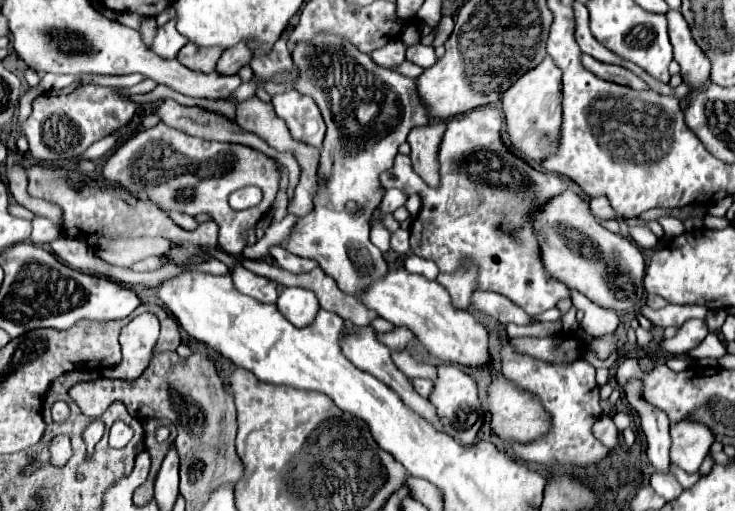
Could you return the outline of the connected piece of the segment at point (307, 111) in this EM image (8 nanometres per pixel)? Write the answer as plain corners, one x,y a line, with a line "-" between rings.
288,90
272,98
276,114
288,124
292,136
310,146
320,148
326,132
326,124
314,100
302,96
296,90

